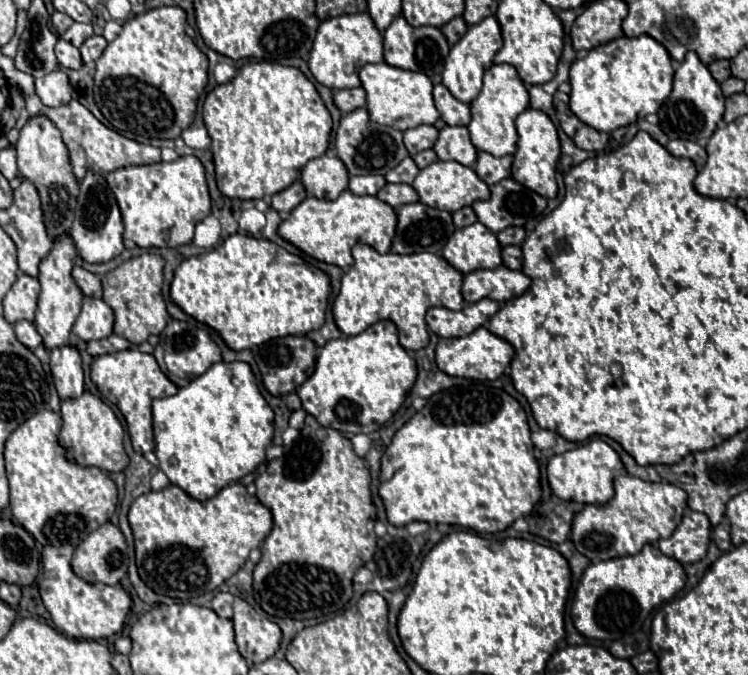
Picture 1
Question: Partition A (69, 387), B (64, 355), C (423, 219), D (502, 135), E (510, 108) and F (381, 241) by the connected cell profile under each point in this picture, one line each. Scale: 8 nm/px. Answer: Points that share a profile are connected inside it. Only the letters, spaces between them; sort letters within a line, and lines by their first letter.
A B
C
D E
F

